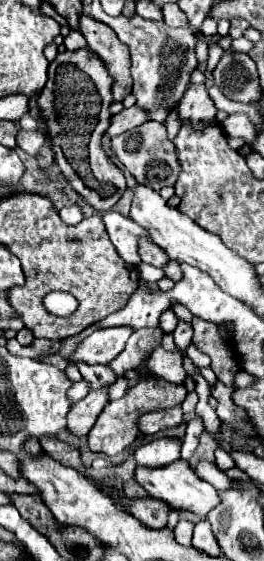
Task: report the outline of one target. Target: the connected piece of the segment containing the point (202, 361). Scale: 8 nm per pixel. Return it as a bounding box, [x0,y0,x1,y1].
[186,345,210,367]

